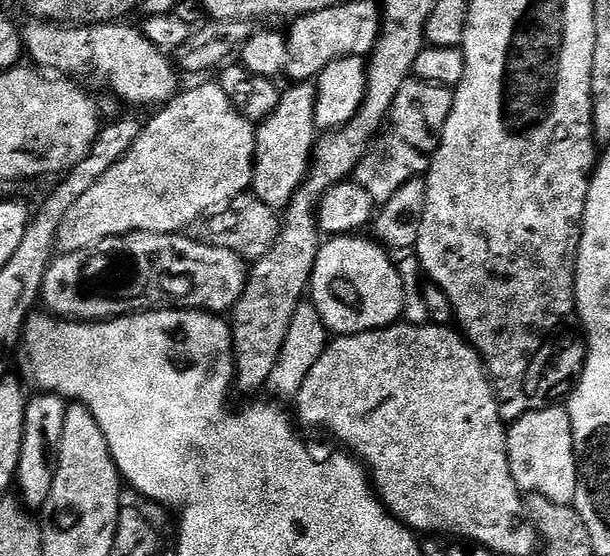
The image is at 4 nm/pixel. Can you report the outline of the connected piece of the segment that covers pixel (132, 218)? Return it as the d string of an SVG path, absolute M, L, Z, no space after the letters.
M217 83L197 85L194 89L178 92L172 101L158 108L153 118L142 128L139 139L131 151L91 191L86 191L74 205L63 223L59 223L58 254L71 251L87 251L103 239L121 237L124 233L181 233L192 221L200 222L225 208L243 193L250 192L253 184L253 156L257 142L257 130L239 112Z

